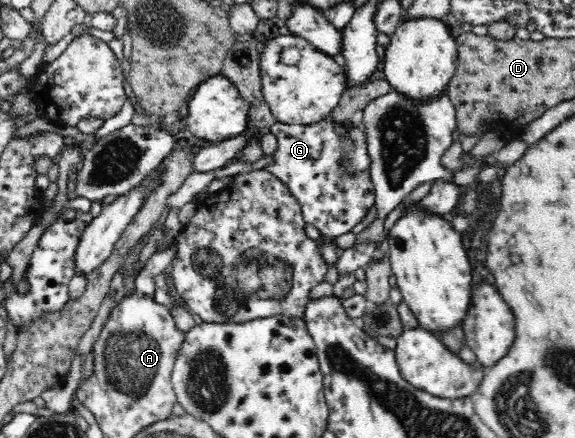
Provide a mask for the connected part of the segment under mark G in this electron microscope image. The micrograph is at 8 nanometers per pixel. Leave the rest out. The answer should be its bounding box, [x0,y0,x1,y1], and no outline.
[265,120,375,266]

